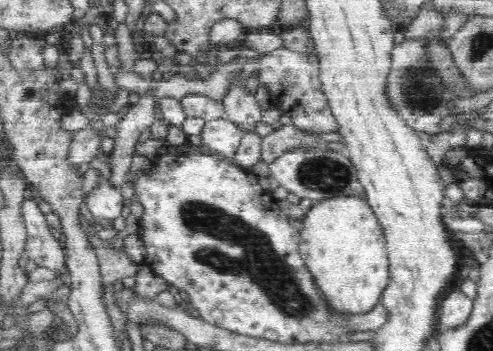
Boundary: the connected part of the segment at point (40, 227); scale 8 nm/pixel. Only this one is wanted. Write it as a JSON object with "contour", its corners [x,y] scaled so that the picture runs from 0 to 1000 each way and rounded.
{"contour":[[[53,558],[43,581],[43,610],[55,658],[51,718],[59,741],[77,761],[99,764],[122,778],[134,761],[132,715],[110,678],[77,578]]]}

